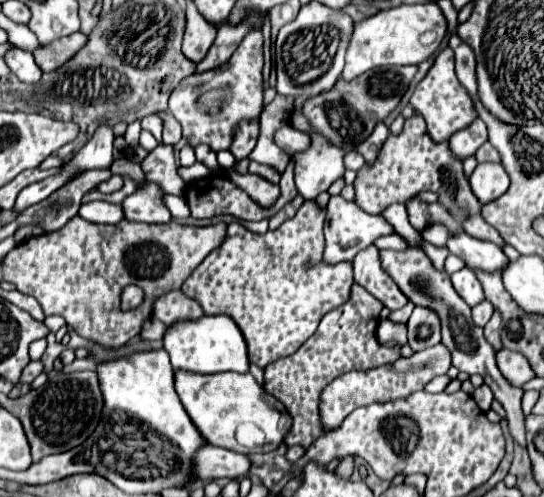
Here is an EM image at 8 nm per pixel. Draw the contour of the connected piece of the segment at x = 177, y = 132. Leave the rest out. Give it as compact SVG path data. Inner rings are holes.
M174 118L166 120L164 124L164 134L162 134L162 144L168 144L168 146L174 146L178 144L182 138L182 128L178 126L178 122Z

